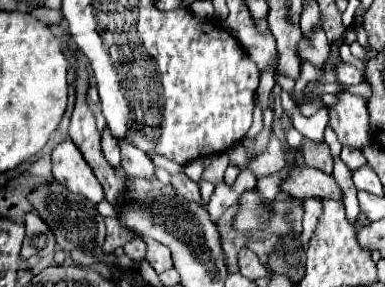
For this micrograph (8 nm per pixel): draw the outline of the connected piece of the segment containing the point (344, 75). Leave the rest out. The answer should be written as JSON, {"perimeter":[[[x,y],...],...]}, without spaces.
{"perimeter":[[[339,64],[335,68],[335,74],[337,74],[337,82],[343,84],[343,86],[355,86],[355,84],[361,84],[361,72],[349,64]]]}

